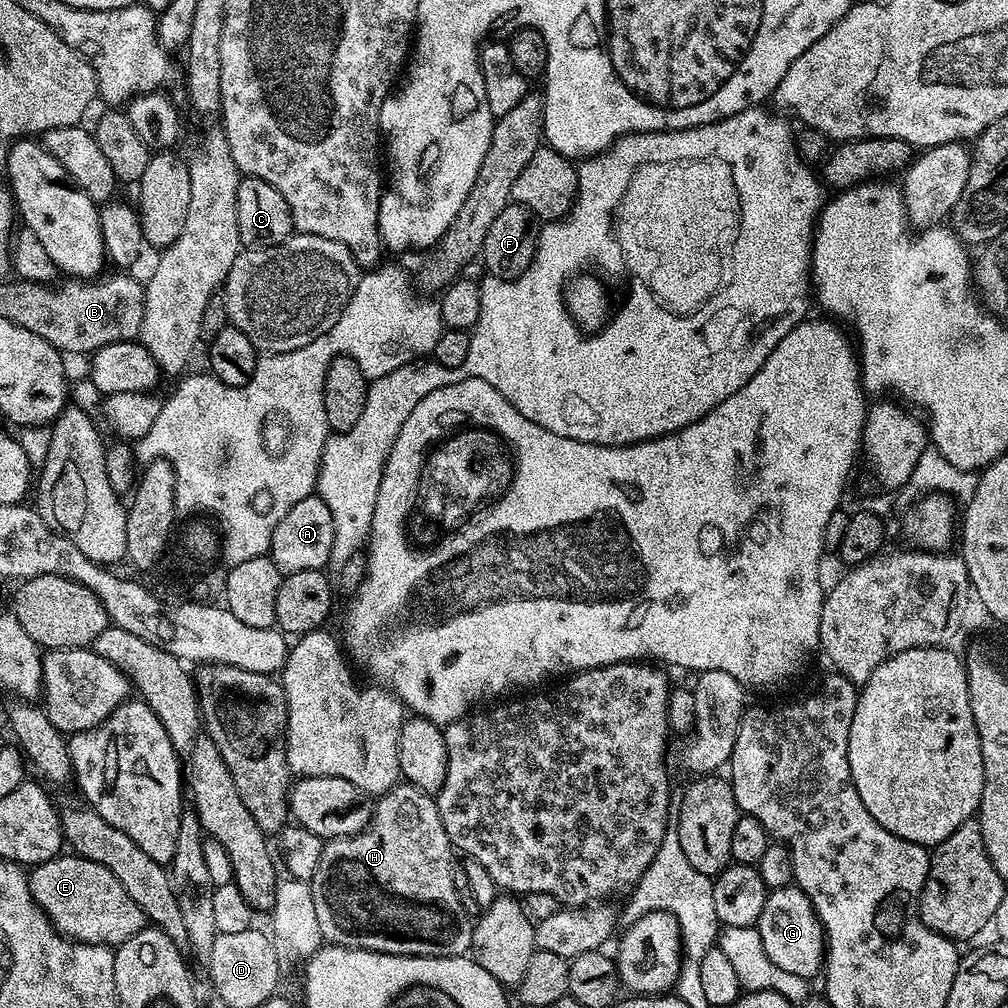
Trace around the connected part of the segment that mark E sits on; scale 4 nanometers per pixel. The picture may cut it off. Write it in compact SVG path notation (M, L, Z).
M61 854L35 865L28 872L28 885L34 902L47 914L48 923L77 944L118 946L146 927L144 911L126 894L126 886L106 866L85 856Z

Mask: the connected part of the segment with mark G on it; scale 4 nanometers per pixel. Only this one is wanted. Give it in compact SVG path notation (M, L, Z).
M789 886L771 889L755 927L762 940L762 950L766 950L766 958L770 958L774 966L790 974L798 974L798 978L809 982L821 975L826 955L824 928L812 909L808 895L801 888Z

